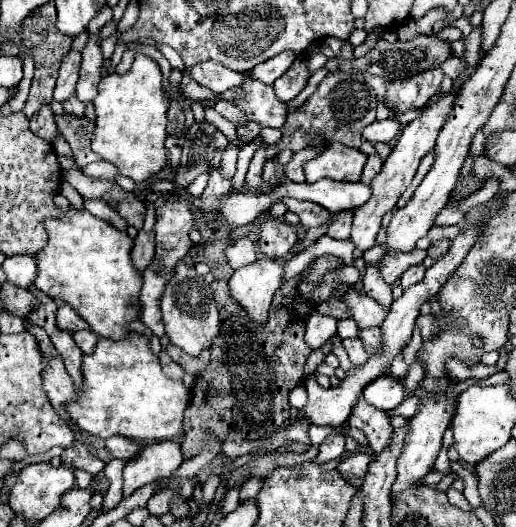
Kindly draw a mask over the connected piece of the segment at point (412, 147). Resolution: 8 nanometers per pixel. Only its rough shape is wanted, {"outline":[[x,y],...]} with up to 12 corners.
{"outline":[[480,28],[466,38],[466,74],[402,130],[372,196],[354,210],[352,242],[376,244],[382,216],[410,186],[422,156],[480,62]]}

